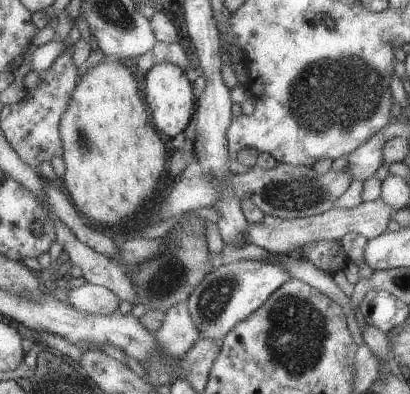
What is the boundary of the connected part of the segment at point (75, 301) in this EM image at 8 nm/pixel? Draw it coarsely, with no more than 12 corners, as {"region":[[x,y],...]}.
{"region":[[86,283],[69,289],[65,302],[83,312],[118,310],[115,293]]}

